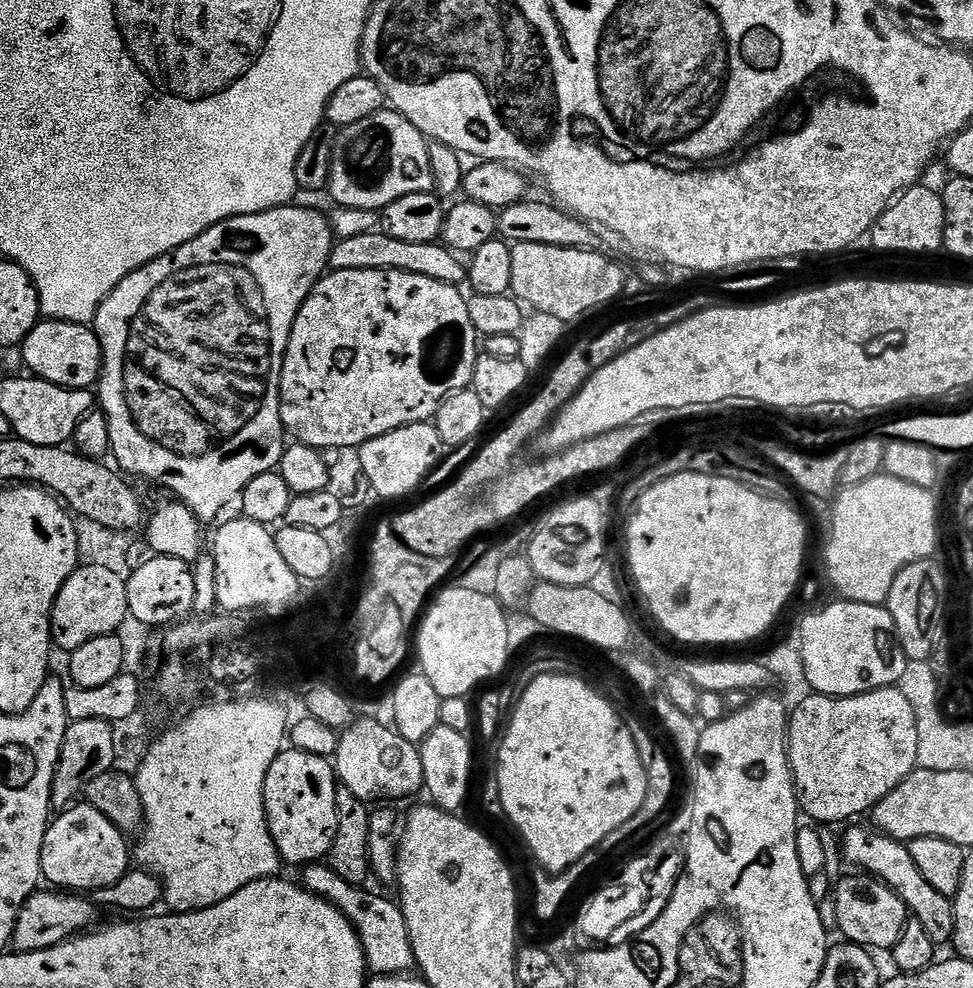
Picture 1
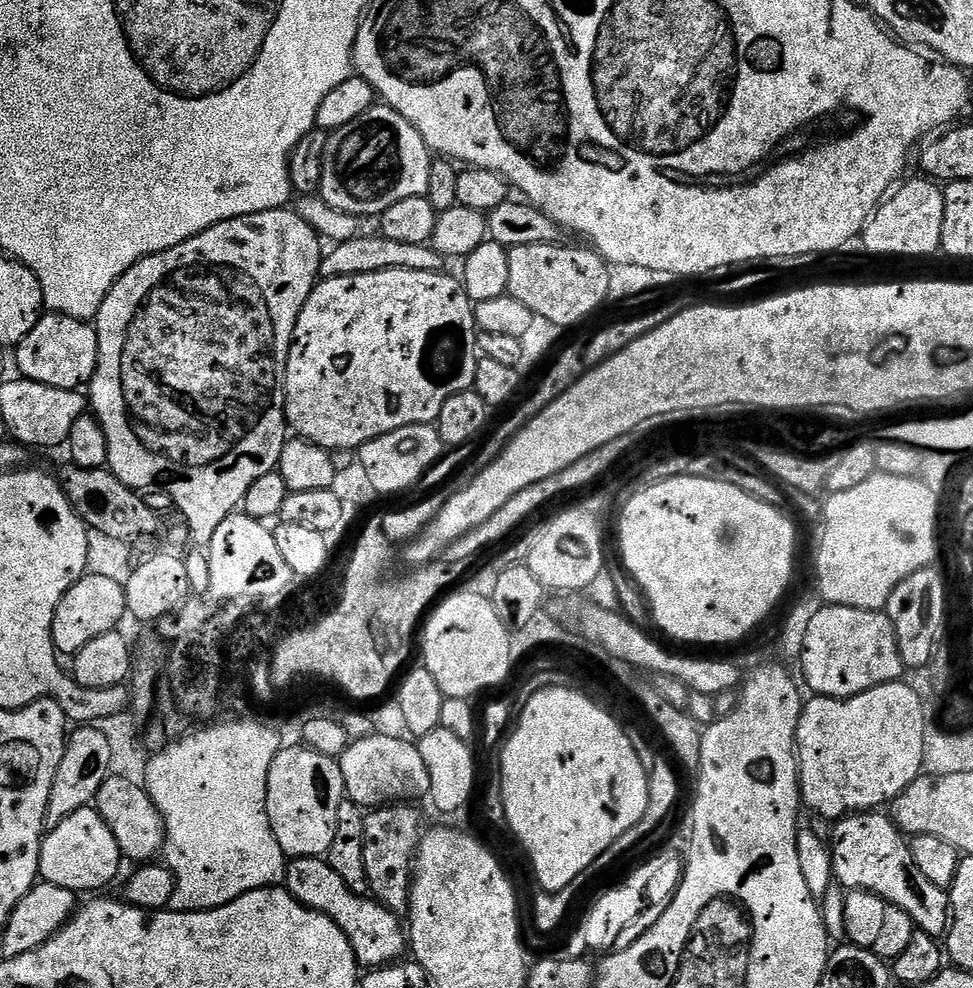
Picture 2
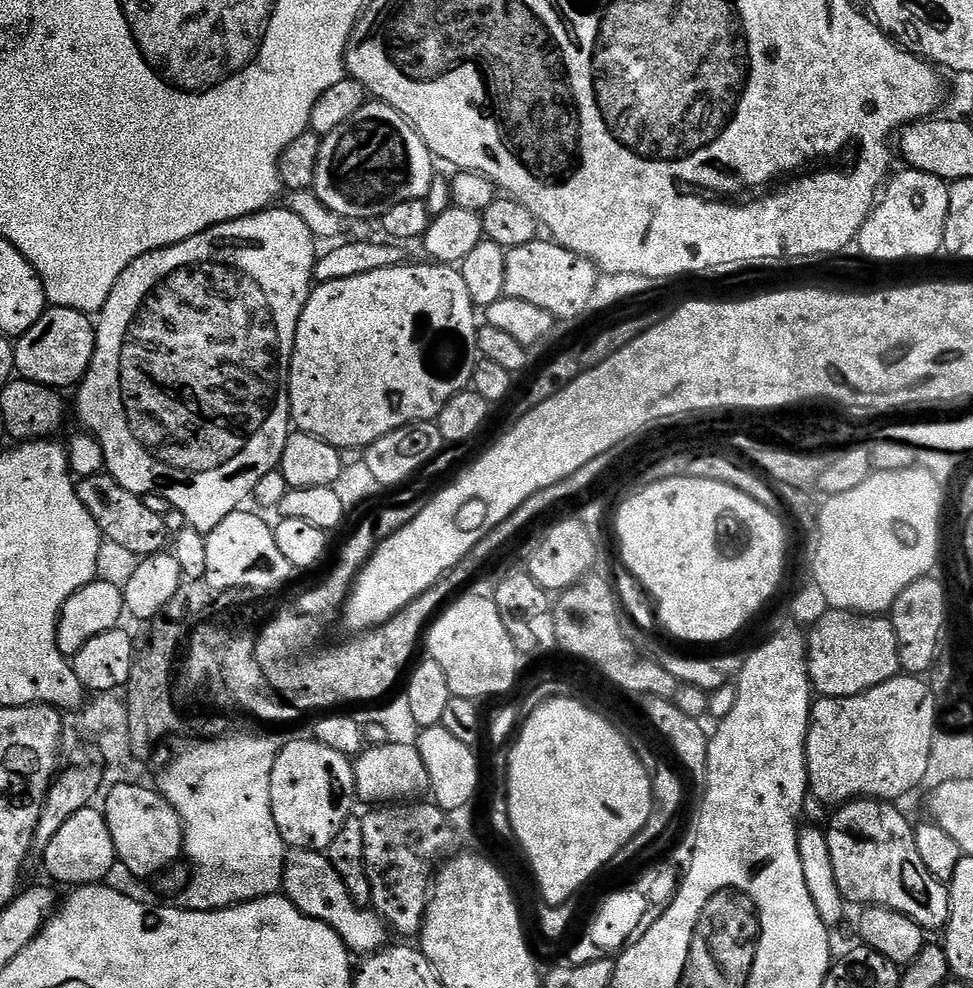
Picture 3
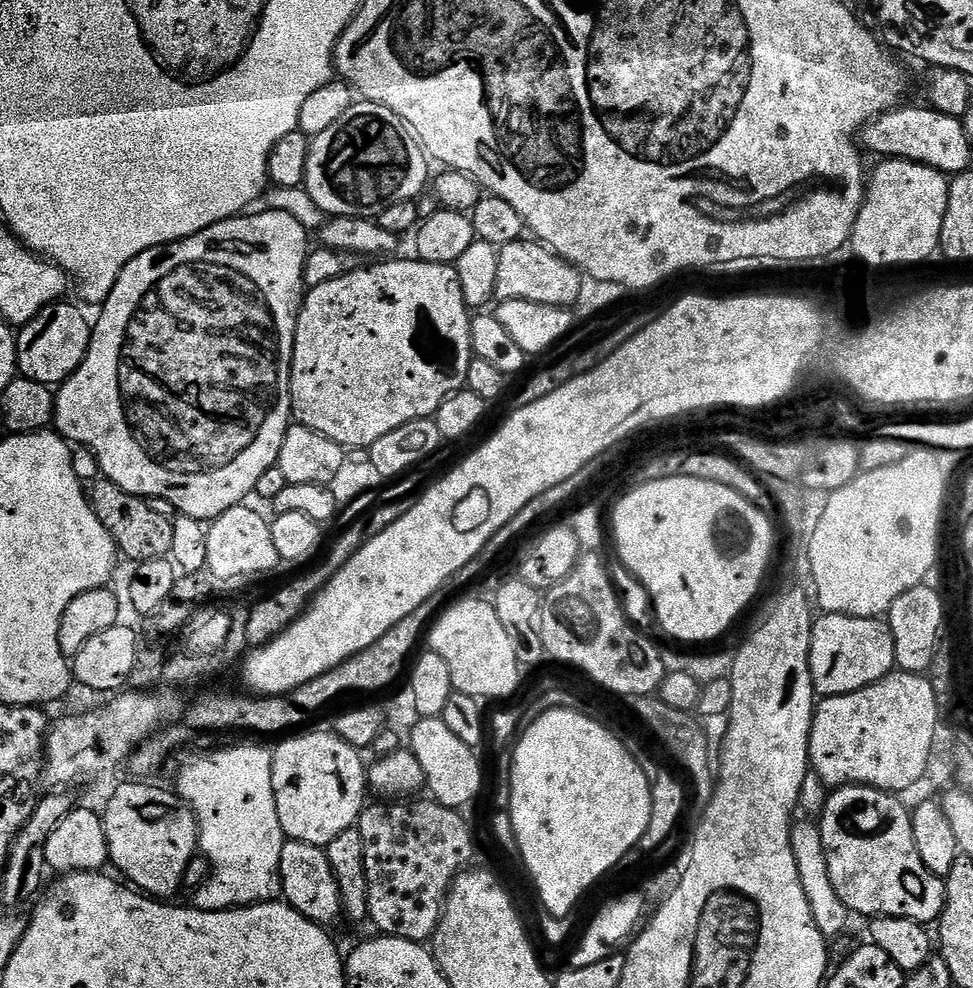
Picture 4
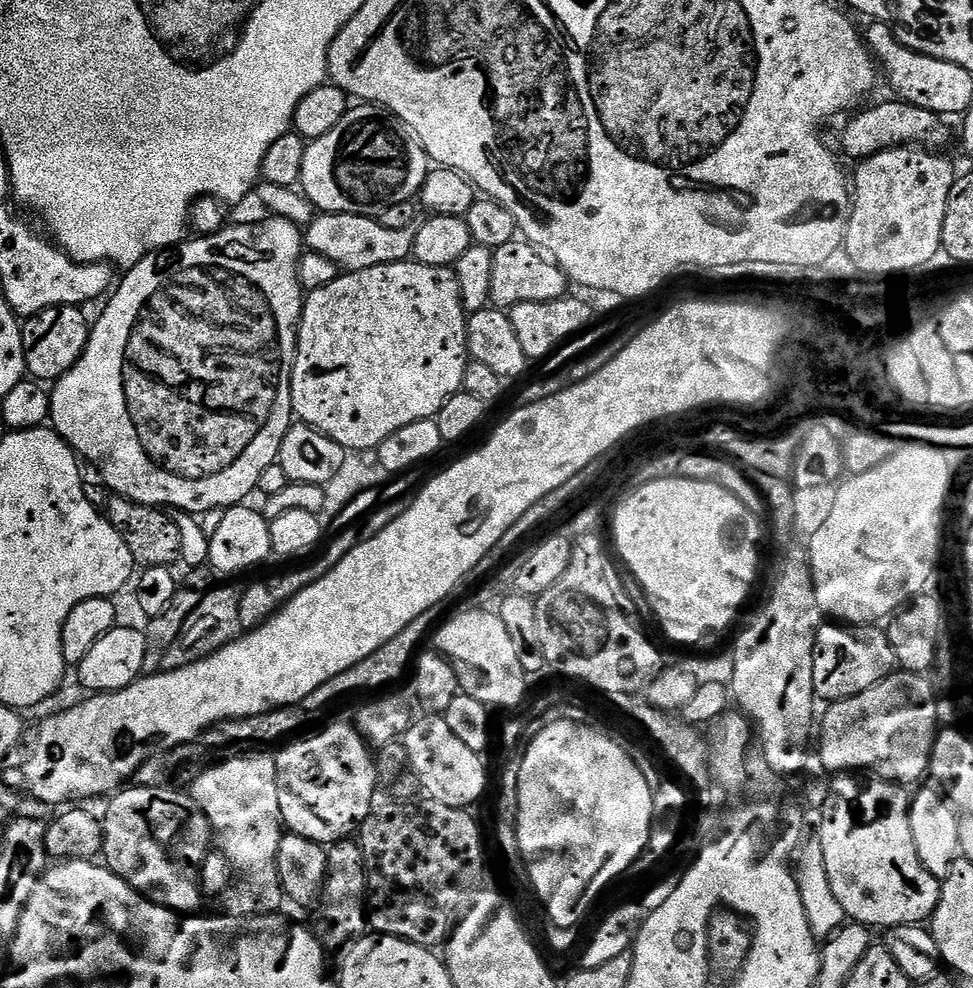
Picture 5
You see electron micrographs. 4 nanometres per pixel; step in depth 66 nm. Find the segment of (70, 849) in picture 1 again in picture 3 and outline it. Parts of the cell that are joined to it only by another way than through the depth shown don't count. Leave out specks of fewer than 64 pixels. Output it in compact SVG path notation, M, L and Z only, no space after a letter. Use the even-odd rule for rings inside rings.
M96 806L78 810L74 818L67 820L62 825L62 830L58 830L54 838L50 838L50 842L42 850L42 856L45 870L57 880L57 885L99 884L109 879L107 876L111 874L112 867L117 867L118 864L110 826L106 826L103 811Z

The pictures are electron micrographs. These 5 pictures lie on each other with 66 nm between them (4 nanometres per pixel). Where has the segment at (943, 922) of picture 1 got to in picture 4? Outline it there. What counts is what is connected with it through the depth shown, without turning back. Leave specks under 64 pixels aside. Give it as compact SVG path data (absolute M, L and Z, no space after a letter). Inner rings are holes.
M850 784L847 788L838 788L824 804L824 813L818 817L822 846L826 850L826 866L830 870L830 882L834 882L834 891L848 908L849 913L867 918L893 916L906 918L928 926L939 921L944 912L945 881L935 876L918 858L914 846L912 813L899 795L879 792L876 788L865 788L863 784Z

